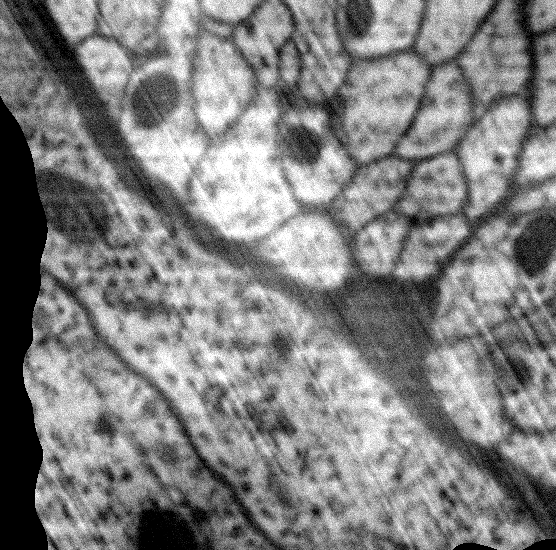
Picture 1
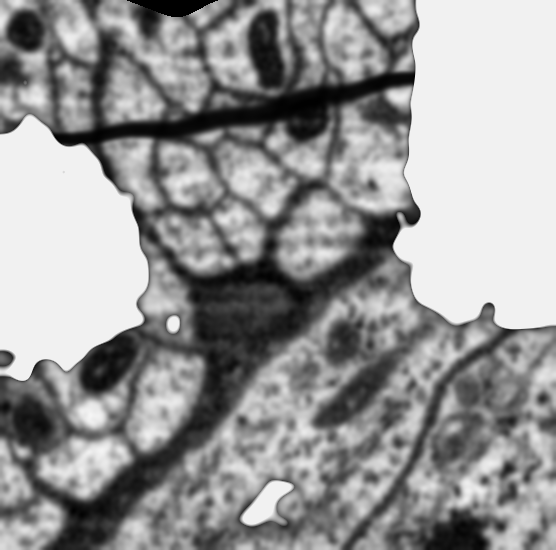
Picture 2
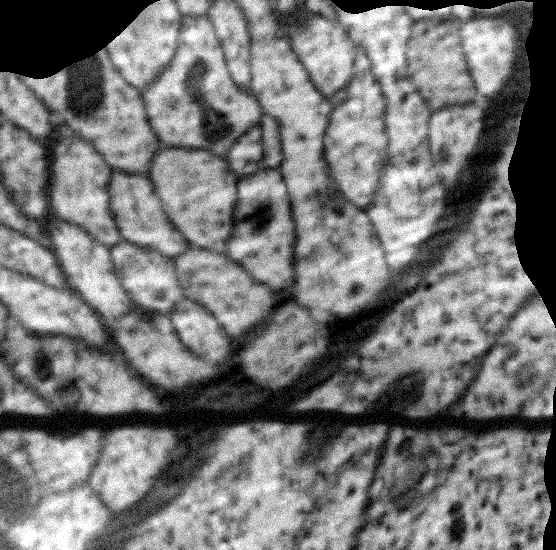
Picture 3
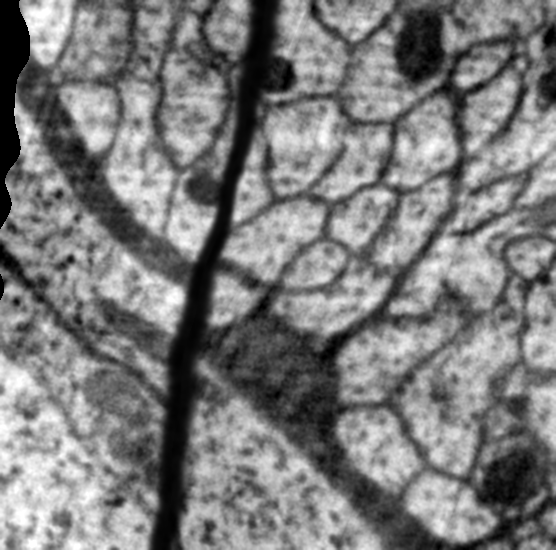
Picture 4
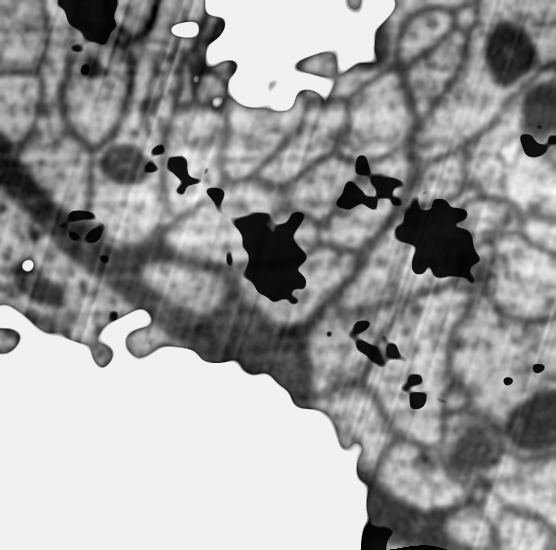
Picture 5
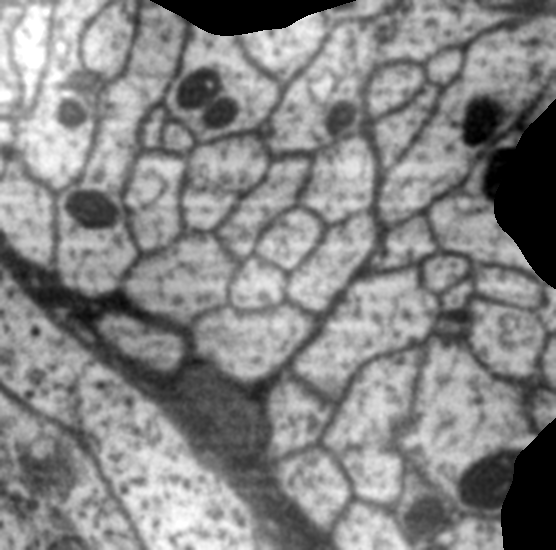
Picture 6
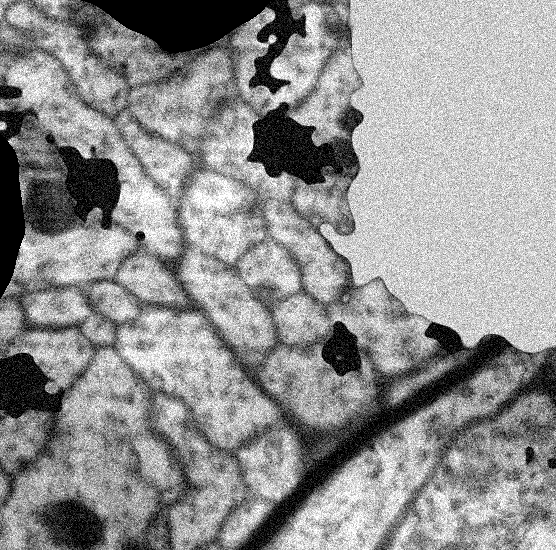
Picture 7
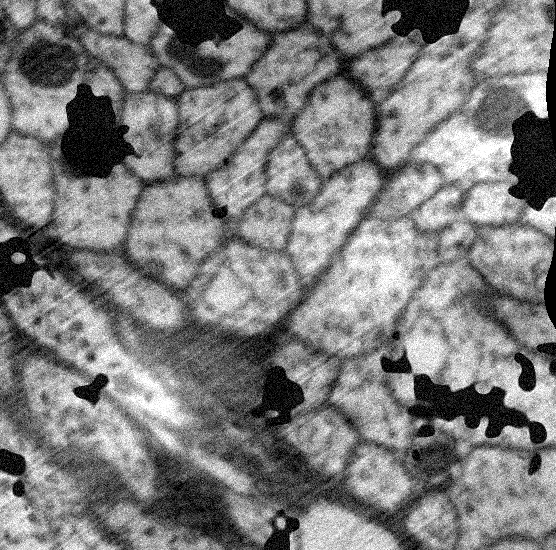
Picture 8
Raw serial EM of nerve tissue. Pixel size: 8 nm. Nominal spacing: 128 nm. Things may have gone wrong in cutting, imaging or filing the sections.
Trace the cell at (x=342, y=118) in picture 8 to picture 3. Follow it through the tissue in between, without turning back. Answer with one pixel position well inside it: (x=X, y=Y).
(x=78, y=180)

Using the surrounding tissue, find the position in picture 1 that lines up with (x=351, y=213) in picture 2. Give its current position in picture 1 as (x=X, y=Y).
(x=261, y=241)

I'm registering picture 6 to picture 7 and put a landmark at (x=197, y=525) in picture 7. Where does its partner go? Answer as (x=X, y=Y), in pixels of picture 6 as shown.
(x=364, y=484)

